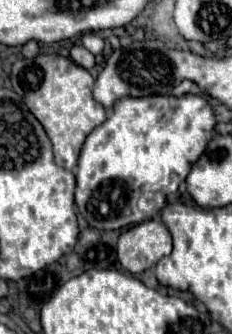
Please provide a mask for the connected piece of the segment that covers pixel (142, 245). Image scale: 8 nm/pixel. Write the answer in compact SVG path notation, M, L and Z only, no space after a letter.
M152 219L126 229L118 239L118 261L130 273L154 267L170 251L172 237L166 225Z

